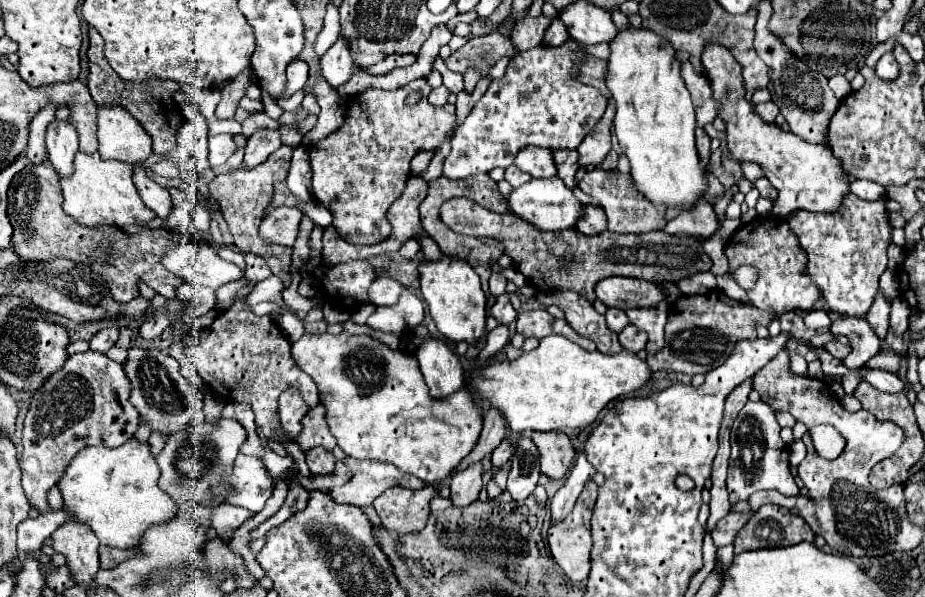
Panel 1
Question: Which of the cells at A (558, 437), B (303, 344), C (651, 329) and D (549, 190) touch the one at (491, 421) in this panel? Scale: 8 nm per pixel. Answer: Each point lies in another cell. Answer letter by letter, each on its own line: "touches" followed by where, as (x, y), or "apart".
A: apart
B: touches (476, 443)
C: apart
D: apart

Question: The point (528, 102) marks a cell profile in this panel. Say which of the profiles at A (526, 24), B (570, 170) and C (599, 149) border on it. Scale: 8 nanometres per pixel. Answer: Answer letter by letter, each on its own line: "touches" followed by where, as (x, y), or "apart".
A: touches (530, 48)
B: touches (565, 149)
C: touches (594, 125)

